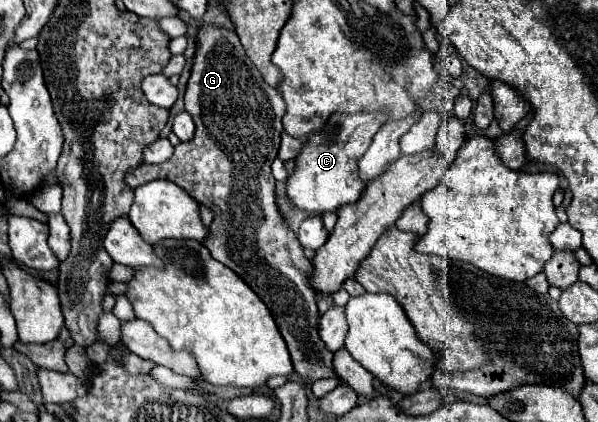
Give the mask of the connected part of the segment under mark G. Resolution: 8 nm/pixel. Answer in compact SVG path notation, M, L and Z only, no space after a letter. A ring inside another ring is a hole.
M203 25L197 31L197 49L185 91L185 111L197 125L195 137L179 143L173 157L165 163L139 165L127 175L127 183L139 187L157 177L169 179L201 205L213 209L215 219L209 227L211 235L205 239L205 247L261 295L261 301L273 311L293 369L309 381L337 377L331 363L333 353L323 349L317 333L317 295L307 279L313 271L311 261L303 255L295 233L289 231L275 203L271 163L279 151L285 101L277 89L263 81L257 67L245 55L235 31L217 25Z

